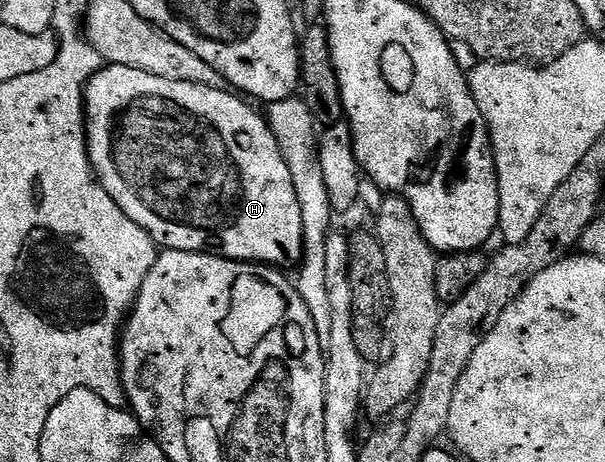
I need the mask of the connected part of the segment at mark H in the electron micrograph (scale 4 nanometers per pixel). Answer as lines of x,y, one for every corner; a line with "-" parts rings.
118,64
102,66
85,85
85,143
89,146
89,163
93,165
100,184
121,207
123,214
127,214
131,222
143,226
143,230
147,230
162,249
171,252
208,252
222,256
224,260
244,260
247,264
267,264
285,270
288,264
296,265
300,261
305,247
299,198
295,194
295,182
291,182
291,170
287,170
287,162
279,150
279,142
275,142
275,134
269,129
268,119
262,113
260,116
252,108
252,103
244,102
249,103
225,88
199,86
195,82
171,82
171,78
159,78
155,74
131,70

